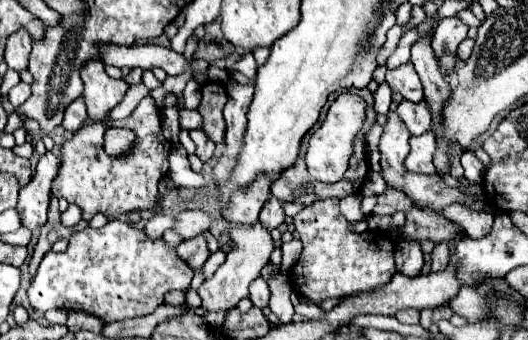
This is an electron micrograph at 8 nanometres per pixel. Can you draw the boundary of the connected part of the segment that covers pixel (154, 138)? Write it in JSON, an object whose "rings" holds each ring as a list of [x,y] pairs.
{"rings":[[[145,96],[131,112],[131,116],[111,122],[111,126],[131,128],[135,132],[137,138],[129,154],[113,158],[105,152],[105,126],[99,122],[81,126],[61,146],[61,168],[57,178],[53,180],[53,194],[63,196],[69,204],[77,204],[83,210],[83,220],[87,222],[99,212],[107,214],[109,220],[115,220],[121,214],[133,210],[161,210],[161,194],[157,184],[169,172],[167,156],[171,152],[171,142],[165,140],[165,136],[161,134],[161,112],[157,110],[155,100],[151,96]]]}

